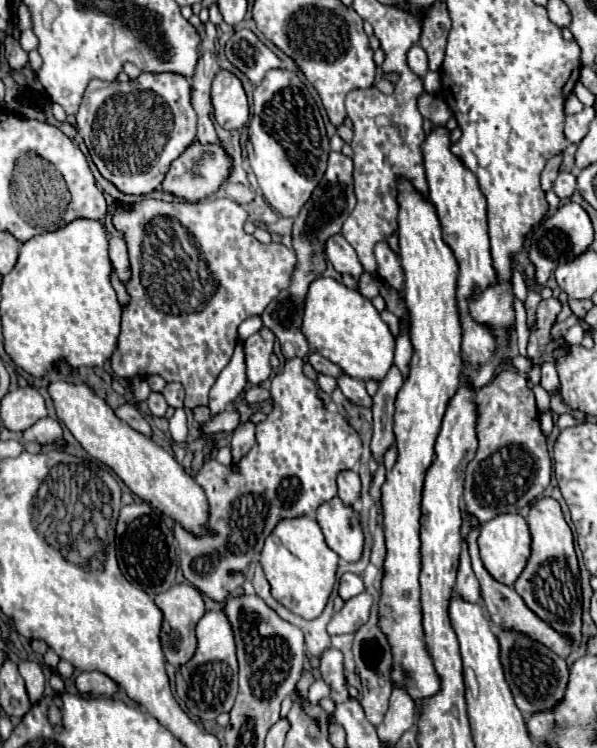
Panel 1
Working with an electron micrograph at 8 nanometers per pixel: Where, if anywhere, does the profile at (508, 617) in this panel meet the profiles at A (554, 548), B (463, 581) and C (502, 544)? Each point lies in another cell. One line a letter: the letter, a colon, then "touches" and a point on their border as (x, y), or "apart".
A: touches (541, 617)
B: touches (473, 568)
C: touches (485, 567)

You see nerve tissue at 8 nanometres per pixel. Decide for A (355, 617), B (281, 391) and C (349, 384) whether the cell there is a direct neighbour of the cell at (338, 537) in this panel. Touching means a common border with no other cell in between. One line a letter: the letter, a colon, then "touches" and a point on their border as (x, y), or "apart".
A: apart
B: touches (323, 503)
C: apart

